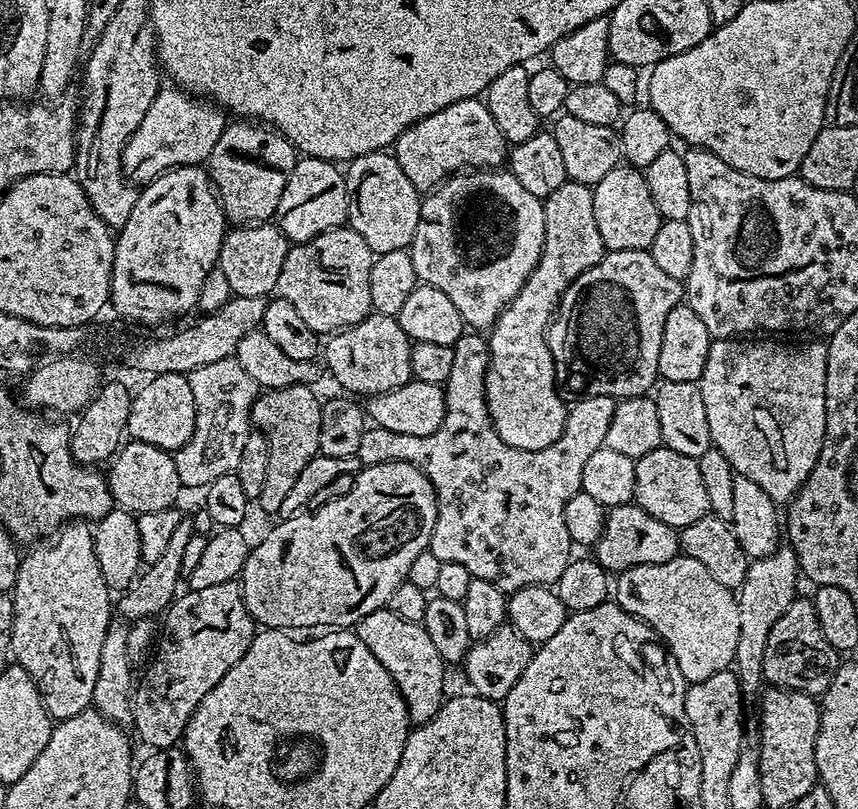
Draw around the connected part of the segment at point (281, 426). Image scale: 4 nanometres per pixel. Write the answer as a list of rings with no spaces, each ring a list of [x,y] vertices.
[[[295,384],[285,388],[273,388],[257,395],[252,403],[251,423],[264,433],[270,452],[270,466],[266,466],[266,486],[258,507],[264,512],[279,513],[286,493],[294,487],[294,481],[306,462],[310,462],[320,451],[318,446],[318,426],[322,426],[321,397],[312,393],[313,389],[306,384]]]

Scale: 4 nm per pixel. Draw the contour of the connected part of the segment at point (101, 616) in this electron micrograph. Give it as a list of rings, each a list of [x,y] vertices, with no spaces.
[[[72,522],[60,534],[53,544],[45,548],[33,547],[29,551],[33,552],[21,559],[18,582],[10,593],[14,602],[12,656],[15,663],[22,665],[26,674],[30,674],[48,715],[56,722],[74,718],[74,714],[82,714],[92,708],[94,682],[98,682],[98,662],[102,662],[102,642],[106,642],[108,625],[114,620],[114,600],[108,597],[110,587],[99,569],[93,529],[87,523]]]

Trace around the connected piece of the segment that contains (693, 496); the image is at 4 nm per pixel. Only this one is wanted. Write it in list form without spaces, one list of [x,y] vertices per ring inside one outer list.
[[[663,446],[636,461],[635,503],[646,510],[646,514],[658,518],[658,522],[666,522],[677,530],[690,526],[690,522],[698,522],[698,518],[710,512],[699,463],[686,454],[678,454],[678,450]]]

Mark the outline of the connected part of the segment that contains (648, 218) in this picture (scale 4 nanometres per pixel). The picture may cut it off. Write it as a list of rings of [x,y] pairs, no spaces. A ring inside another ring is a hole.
[[[631,166],[610,170],[610,174],[606,174],[606,178],[592,188],[592,197],[594,223],[598,225],[598,234],[602,234],[607,251],[651,249],[654,234],[658,234],[658,226],[662,221],[654,206],[654,198],[650,198],[643,171]]]

